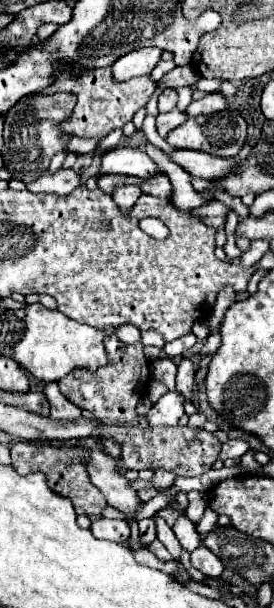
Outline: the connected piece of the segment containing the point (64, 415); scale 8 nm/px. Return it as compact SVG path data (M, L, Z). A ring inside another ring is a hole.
M56 381L46 383L44 395L48 397L50 417L52 417L52 419L76 419L78 415L82 415L82 409L78 409L76 405L72 405L72 403L60 393Z

